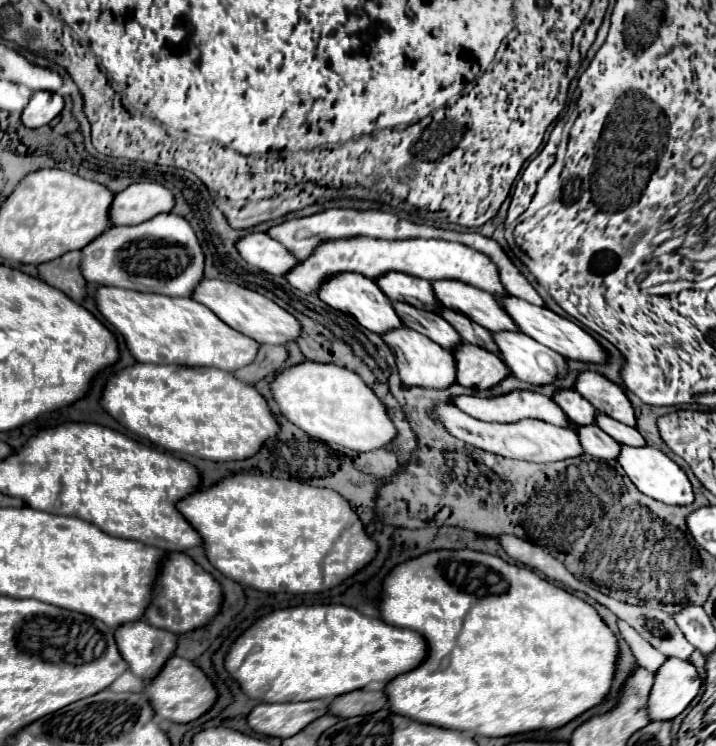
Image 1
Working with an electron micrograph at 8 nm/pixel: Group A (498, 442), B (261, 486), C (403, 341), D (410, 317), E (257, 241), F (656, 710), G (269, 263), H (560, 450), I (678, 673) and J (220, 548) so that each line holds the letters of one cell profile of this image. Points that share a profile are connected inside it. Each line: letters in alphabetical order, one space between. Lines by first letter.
A H
B J
C
D
E G
F I

